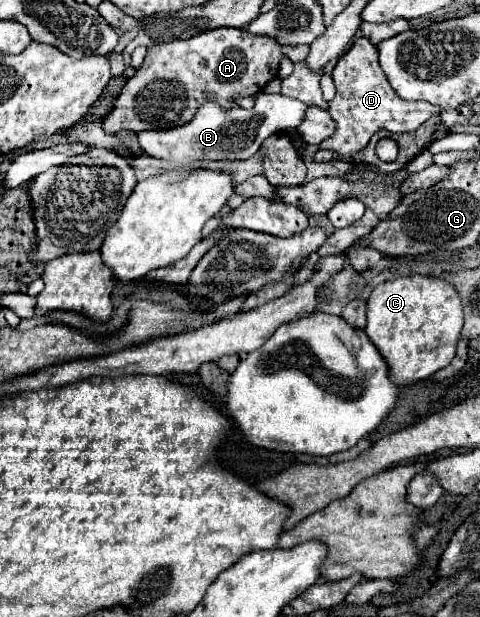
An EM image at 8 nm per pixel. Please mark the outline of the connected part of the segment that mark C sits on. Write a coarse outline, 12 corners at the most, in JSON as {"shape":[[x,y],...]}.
{"shape":[[444,278],[378,284],[366,334],[396,384],[448,366],[464,324]]}

